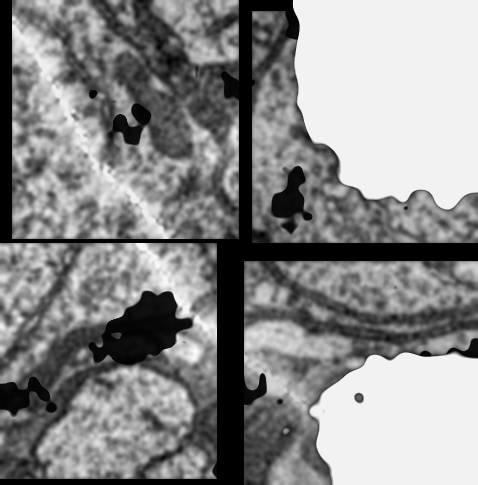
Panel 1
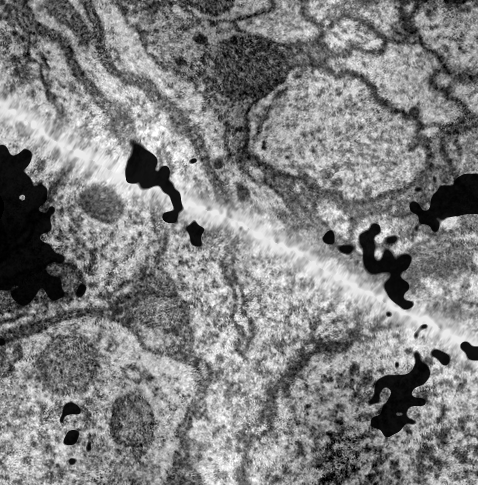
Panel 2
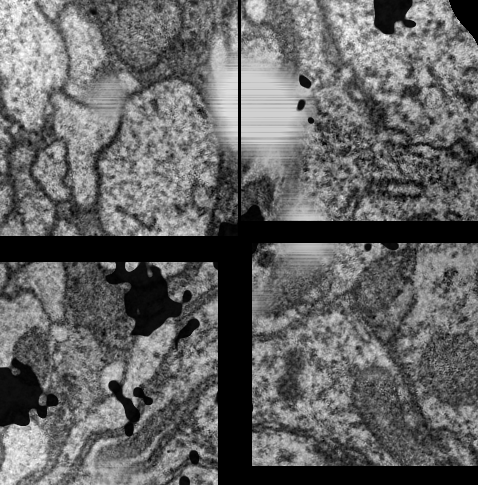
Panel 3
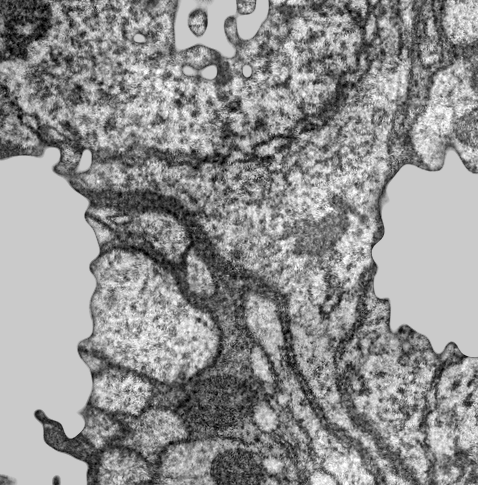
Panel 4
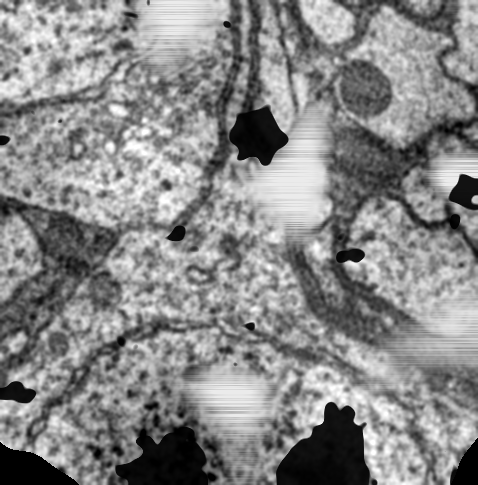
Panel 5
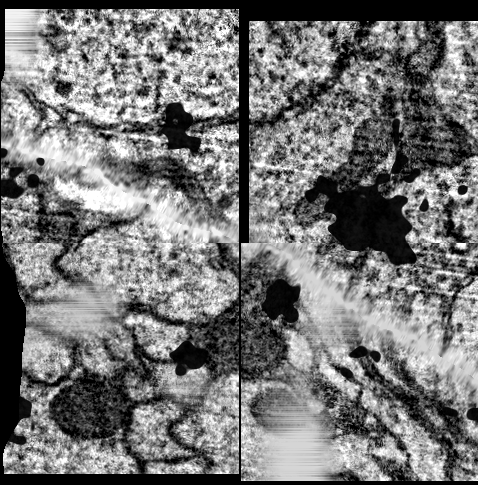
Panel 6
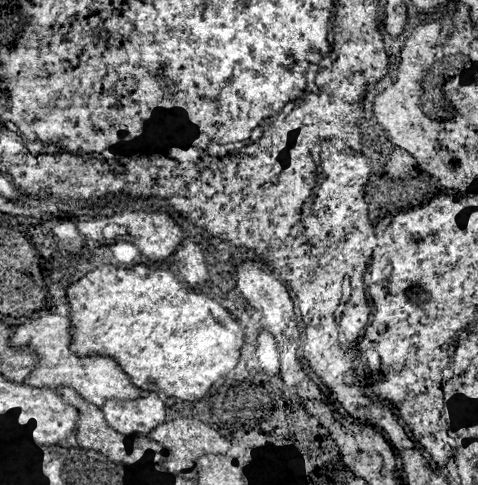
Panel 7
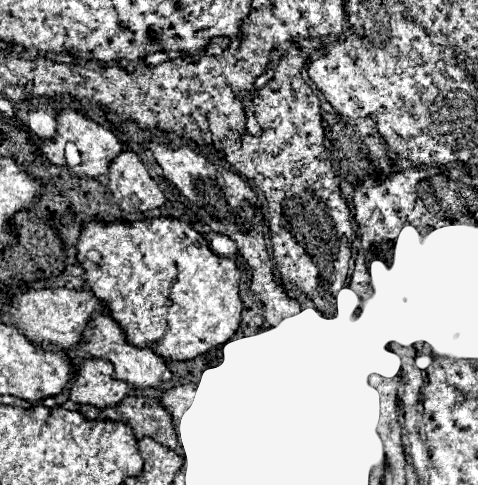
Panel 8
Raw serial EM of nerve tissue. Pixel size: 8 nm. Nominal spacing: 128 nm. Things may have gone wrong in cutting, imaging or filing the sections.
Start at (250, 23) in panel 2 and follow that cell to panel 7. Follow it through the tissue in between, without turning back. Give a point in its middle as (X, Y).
(186, 440)

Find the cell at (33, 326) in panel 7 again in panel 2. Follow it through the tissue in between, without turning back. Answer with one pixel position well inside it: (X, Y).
(401, 73)

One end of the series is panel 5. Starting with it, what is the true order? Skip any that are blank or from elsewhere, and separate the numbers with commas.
5, 1, 6, 4, 7, 2, 3, 8

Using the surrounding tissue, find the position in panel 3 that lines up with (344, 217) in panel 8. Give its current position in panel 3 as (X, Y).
(318, 309)

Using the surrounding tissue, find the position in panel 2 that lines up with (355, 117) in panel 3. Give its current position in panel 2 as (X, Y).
(330, 346)

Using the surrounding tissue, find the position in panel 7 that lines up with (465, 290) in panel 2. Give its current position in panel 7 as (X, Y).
(62, 153)

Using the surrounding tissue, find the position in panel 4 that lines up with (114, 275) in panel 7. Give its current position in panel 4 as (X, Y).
(115, 257)

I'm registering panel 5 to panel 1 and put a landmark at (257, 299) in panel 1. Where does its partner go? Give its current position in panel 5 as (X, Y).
(240, 166)

